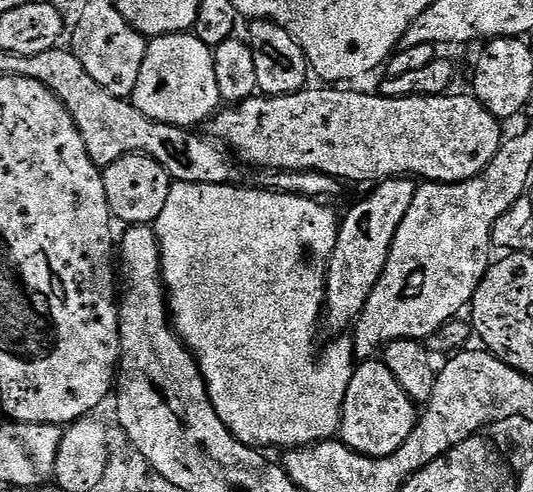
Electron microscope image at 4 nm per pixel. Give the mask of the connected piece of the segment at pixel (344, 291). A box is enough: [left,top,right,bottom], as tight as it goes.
[323,177,418,333]

